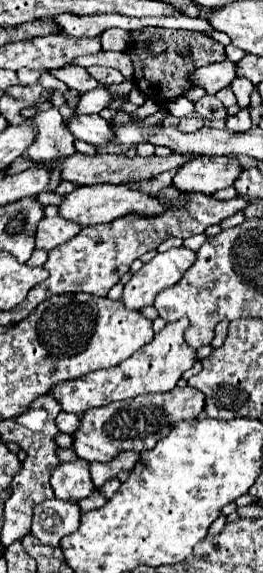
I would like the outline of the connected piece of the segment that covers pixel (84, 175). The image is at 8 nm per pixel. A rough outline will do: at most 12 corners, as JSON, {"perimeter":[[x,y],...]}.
{"perimeter":[[83,155],[55,161],[75,185],[135,183],[187,163],[189,155]]}

